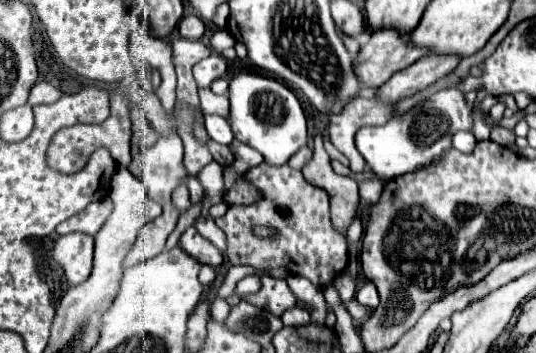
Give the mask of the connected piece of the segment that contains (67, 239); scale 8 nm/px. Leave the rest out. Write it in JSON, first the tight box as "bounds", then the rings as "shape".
{"bounds":[53,232,93,286],"shape":[[[73,232],[65,234],[55,242],[53,258],[63,266],[71,286],[85,282],[91,274],[93,260],[93,236]]]}

